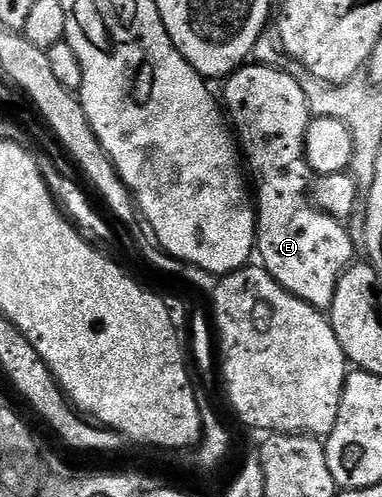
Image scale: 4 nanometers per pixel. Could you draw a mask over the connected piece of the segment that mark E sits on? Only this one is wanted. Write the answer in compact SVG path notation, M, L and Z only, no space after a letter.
M259 64L241 66L239 70L223 79L222 86L222 106L238 139L247 173L254 183L256 250L259 261L268 274L274 276L274 280L278 280L278 284L282 284L286 292L290 292L290 296L306 300L306 304L310 304L316 310L331 311L334 288L345 270L352 265L357 254L356 246L352 243L352 234L344 227L347 225L341 219L330 216L325 210L320 209L309 193L314 175L311 164L304 157L304 141L314 115L308 107L306 92L302 92L302 84L298 84L298 80L294 80L294 76L290 76L286 71Z

